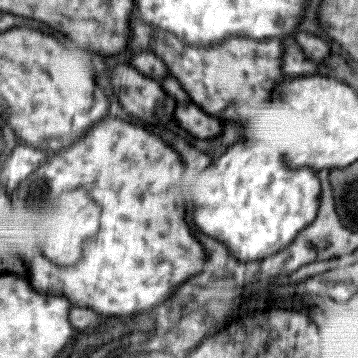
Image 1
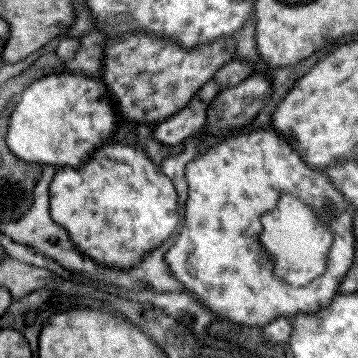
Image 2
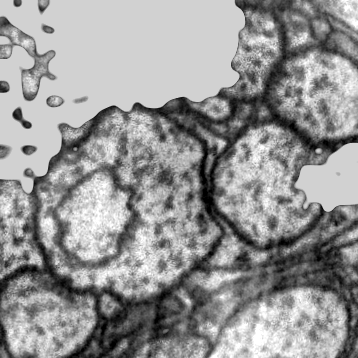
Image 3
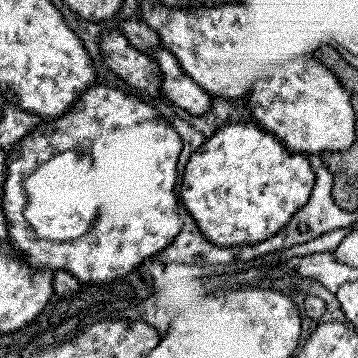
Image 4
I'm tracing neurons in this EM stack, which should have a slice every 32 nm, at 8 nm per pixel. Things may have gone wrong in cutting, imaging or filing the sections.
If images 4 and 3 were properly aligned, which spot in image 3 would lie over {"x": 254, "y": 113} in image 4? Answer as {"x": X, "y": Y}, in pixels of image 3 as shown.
{"x": 273, "y": 110}

